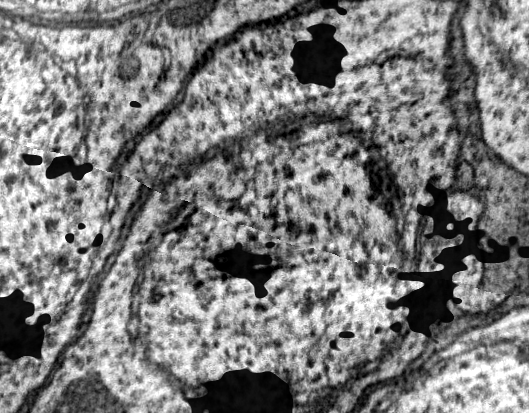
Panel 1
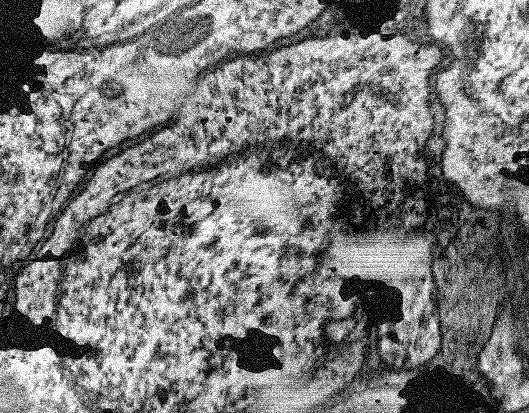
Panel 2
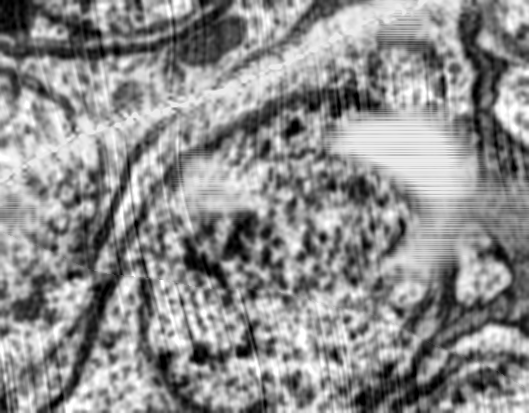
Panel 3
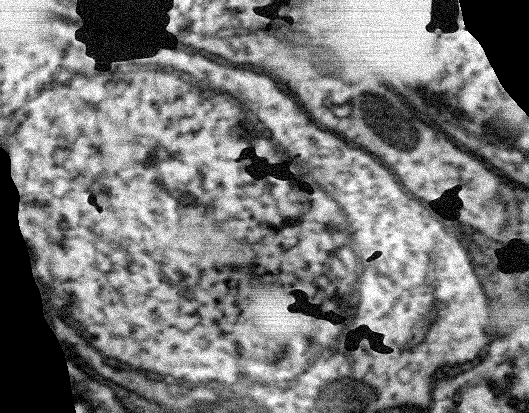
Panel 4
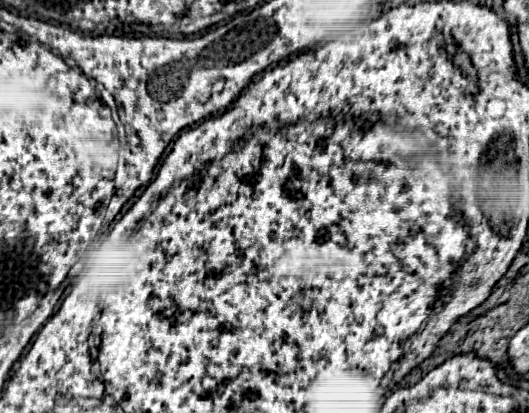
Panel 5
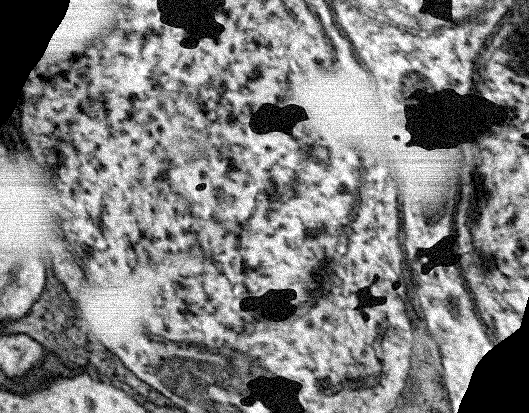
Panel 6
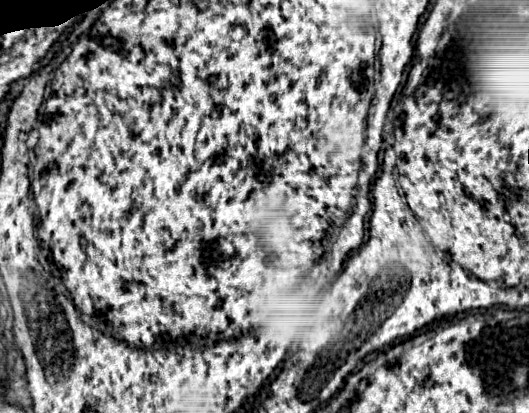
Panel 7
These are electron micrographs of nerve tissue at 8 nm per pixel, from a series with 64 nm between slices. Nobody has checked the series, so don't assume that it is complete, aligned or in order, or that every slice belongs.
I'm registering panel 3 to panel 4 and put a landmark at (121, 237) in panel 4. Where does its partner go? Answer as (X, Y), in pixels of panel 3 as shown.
(304, 332)

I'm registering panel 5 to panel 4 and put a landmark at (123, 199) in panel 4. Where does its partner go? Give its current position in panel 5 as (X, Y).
(223, 314)

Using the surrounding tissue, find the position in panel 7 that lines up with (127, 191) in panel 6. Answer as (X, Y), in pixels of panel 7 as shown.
(142, 123)

